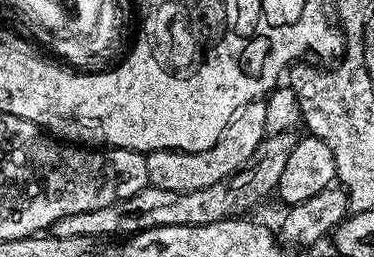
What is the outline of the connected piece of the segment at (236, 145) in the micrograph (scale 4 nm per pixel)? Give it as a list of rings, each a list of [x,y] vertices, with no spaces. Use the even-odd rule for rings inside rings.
[[[265,99],[253,100],[230,119],[216,146],[203,152],[179,152],[173,148],[165,148],[145,153],[150,184],[155,188],[177,192],[191,192],[204,190],[204,186],[216,186],[216,182],[228,178],[253,161],[256,150],[267,137],[265,128],[267,113]]]

